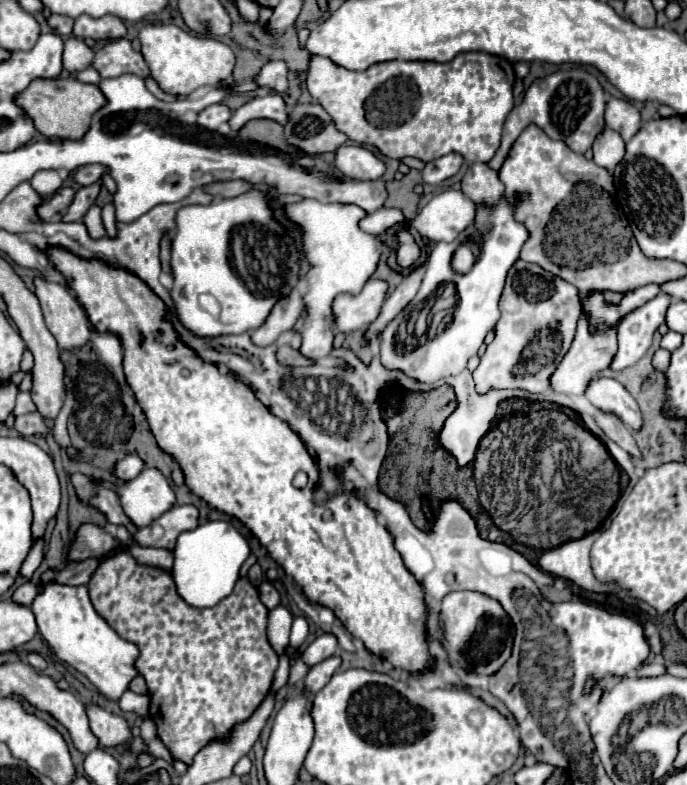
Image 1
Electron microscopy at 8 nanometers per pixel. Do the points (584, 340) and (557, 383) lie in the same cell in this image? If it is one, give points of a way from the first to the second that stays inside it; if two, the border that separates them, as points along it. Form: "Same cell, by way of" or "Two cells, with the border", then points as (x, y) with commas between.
Same cell, by way of (569, 361)

